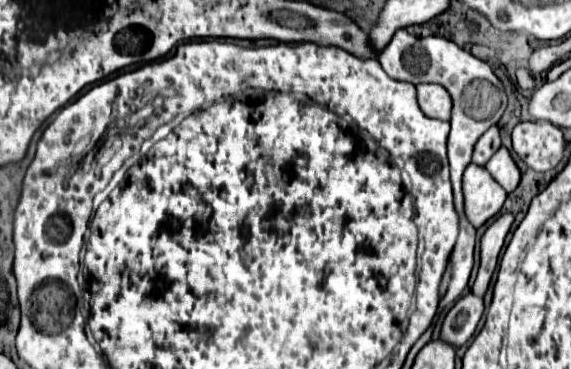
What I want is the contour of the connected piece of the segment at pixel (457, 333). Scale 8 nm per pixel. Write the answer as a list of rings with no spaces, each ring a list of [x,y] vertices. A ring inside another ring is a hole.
[[[474,294],[462,296],[446,314],[440,328],[440,340],[450,344],[452,348],[464,346],[470,340],[470,336],[476,332],[482,312],[484,312],[482,298],[476,298]]]

